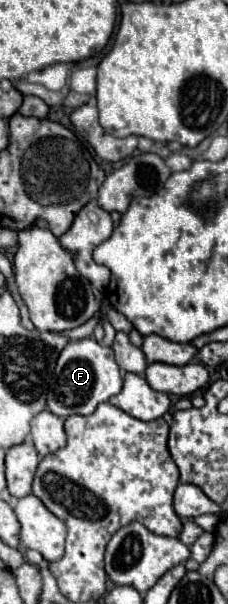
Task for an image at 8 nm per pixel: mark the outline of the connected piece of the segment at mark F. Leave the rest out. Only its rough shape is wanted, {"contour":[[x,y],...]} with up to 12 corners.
{"contour":[[67,343],[47,409],[91,415],[123,387],[111,347]]}

